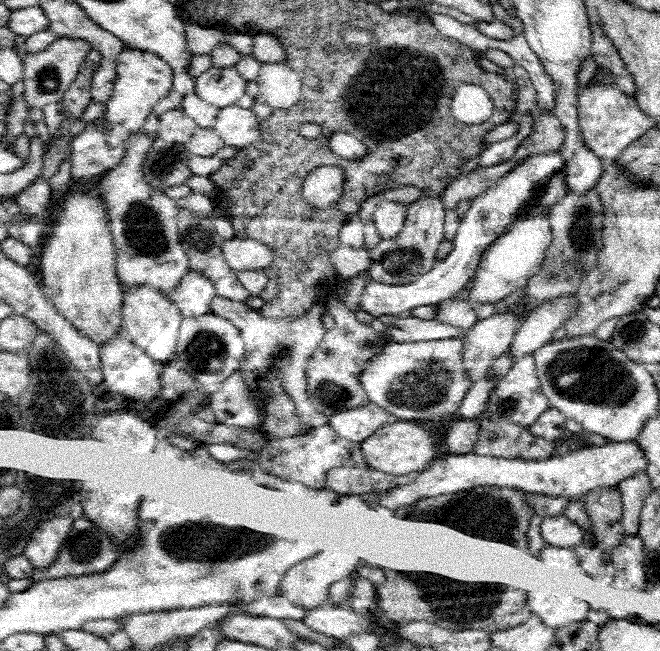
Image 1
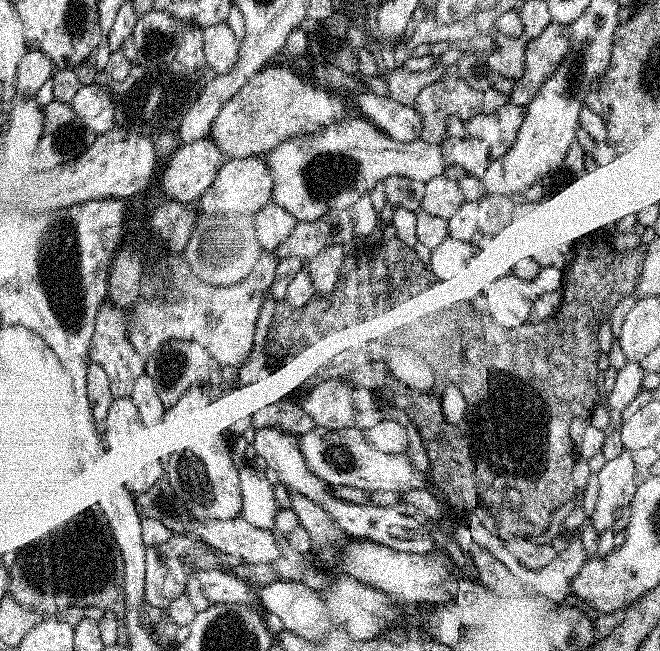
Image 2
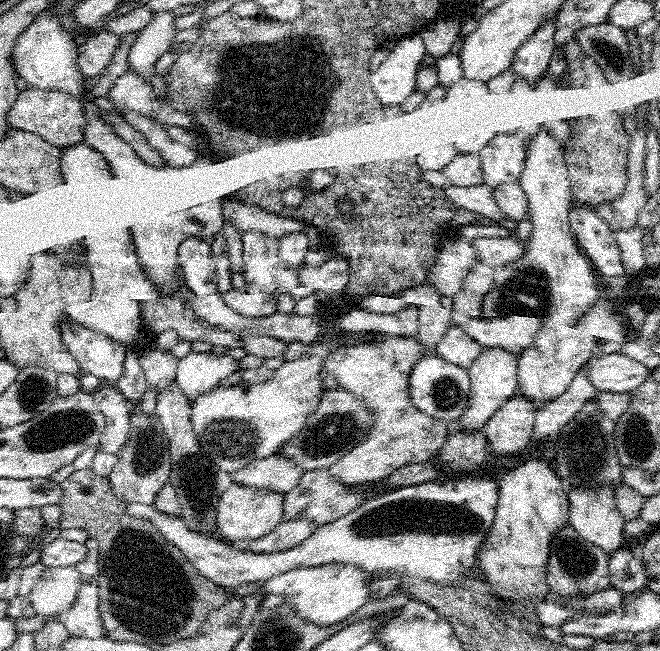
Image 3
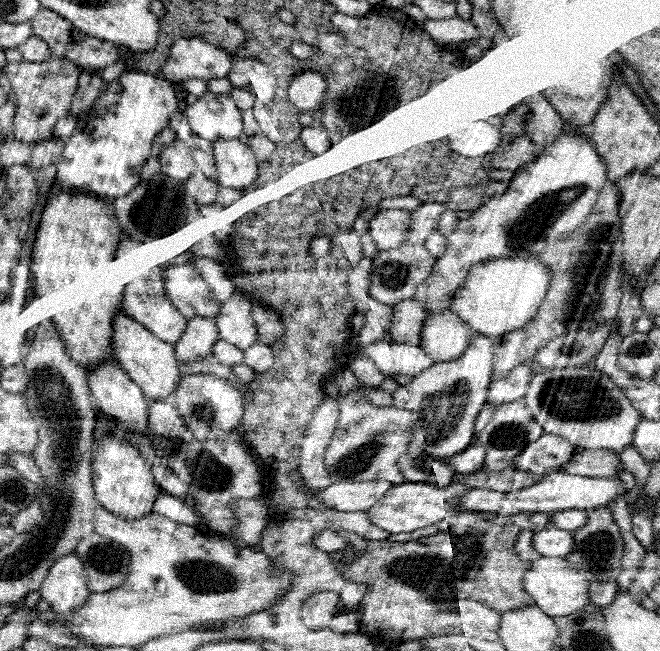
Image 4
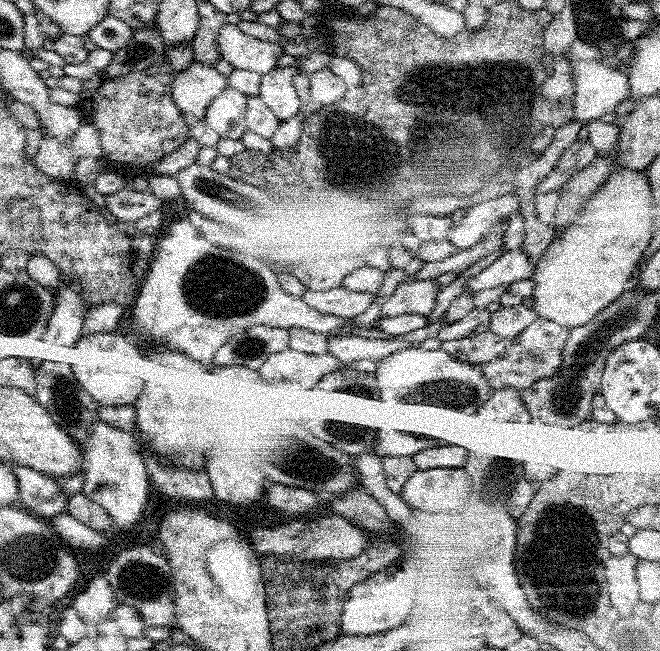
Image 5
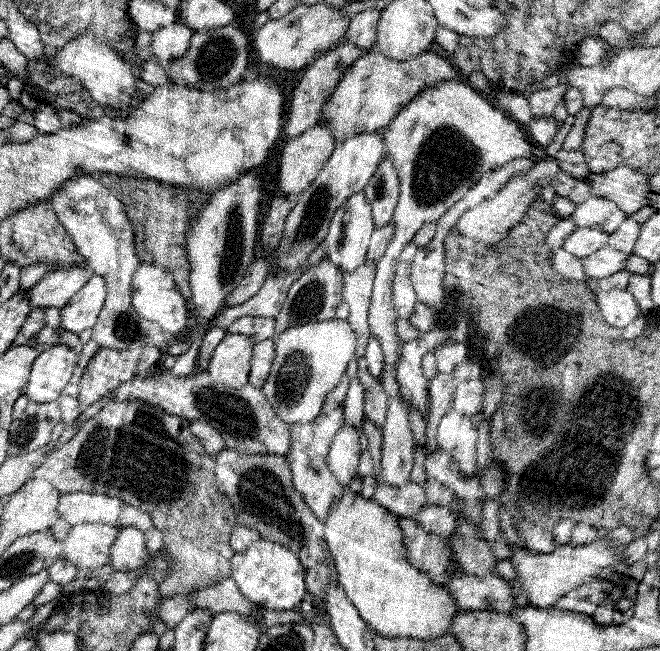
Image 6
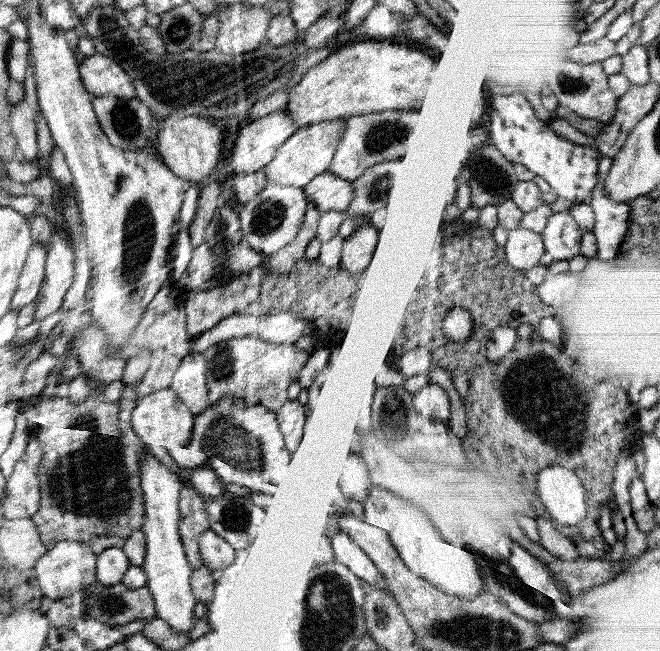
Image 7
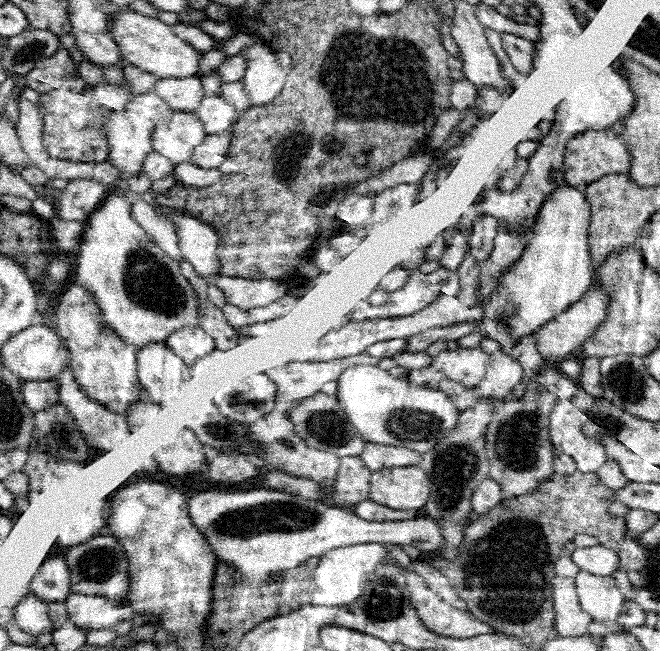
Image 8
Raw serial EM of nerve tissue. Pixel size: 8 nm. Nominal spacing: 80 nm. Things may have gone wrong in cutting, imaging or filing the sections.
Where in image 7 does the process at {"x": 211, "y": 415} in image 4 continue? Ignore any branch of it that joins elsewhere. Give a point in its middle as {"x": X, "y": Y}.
{"x": 272, "y": 220}

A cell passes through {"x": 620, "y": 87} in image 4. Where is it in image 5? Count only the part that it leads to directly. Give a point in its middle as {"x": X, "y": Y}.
{"x": 656, "y": 125}

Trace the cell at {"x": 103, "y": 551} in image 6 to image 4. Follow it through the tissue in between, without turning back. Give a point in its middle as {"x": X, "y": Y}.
{"x": 560, "y": 587}

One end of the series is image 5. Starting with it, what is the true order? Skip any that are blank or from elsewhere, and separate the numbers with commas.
5, 6, 8, 3, 2, 1, 7, 4

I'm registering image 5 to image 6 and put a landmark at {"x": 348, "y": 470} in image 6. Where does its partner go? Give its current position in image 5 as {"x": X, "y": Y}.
{"x": 520, "y": 317}

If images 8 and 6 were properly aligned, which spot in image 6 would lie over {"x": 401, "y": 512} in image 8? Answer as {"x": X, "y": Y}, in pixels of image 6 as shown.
{"x": 207, "y": 359}

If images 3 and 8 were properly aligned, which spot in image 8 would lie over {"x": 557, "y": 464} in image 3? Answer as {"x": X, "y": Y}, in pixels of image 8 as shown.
{"x": 92, "y": 455}

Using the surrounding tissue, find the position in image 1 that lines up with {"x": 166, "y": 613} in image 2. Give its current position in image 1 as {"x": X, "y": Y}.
{"x": 549, "y": 436}

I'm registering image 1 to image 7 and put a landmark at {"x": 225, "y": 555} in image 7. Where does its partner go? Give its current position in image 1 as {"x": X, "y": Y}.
{"x": 552, "y": 418}

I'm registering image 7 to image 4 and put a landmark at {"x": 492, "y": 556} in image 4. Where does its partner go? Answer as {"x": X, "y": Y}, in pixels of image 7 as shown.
{"x": 89, "y": 513}

